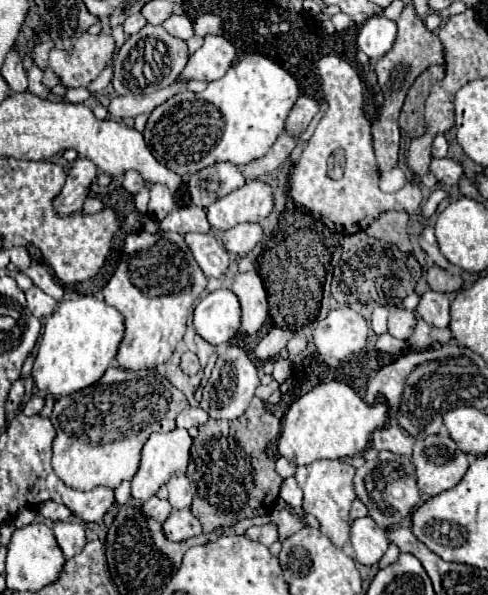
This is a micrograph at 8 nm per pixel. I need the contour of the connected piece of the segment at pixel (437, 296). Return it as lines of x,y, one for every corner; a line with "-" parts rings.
427,291
421,295
417,313
431,325
431,327
447,327
449,325
449,297
445,293

